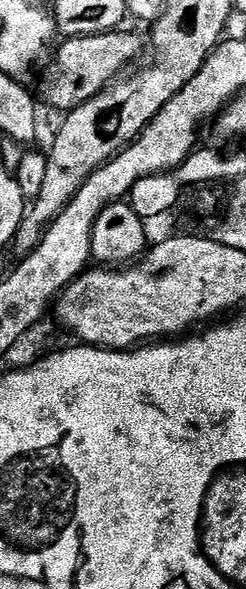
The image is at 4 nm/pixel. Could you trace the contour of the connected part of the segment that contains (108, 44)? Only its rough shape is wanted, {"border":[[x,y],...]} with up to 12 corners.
{"border":[[132,32],[70,36],[40,92],[60,114],[90,102],[135,65]]}

